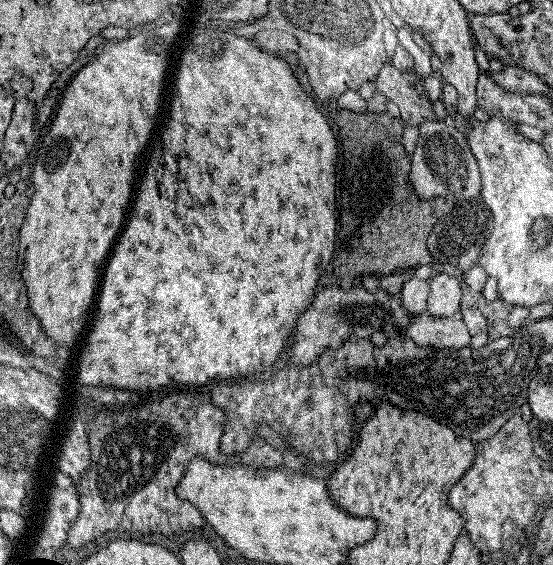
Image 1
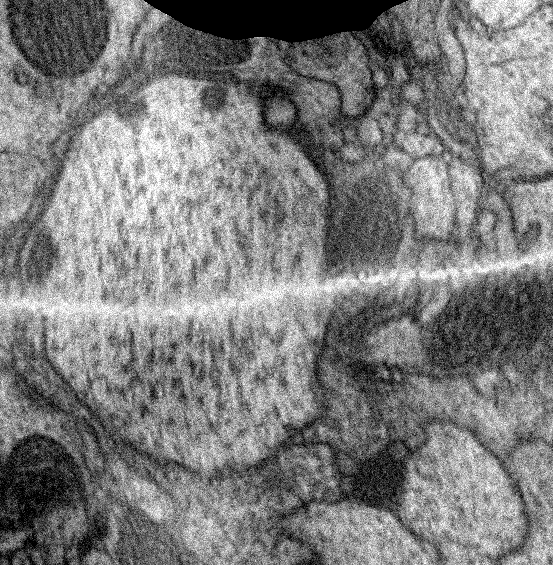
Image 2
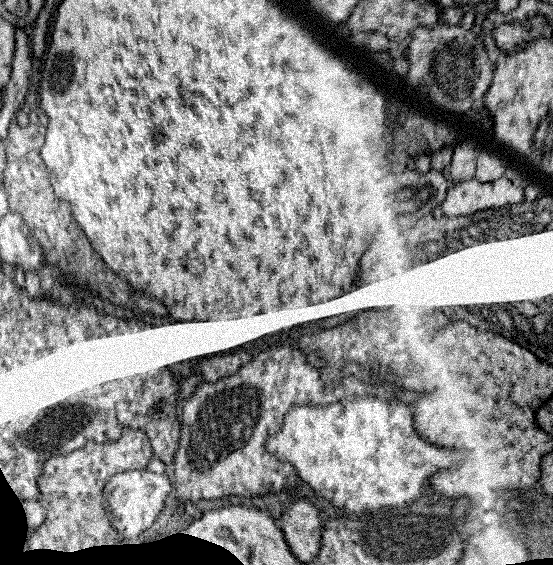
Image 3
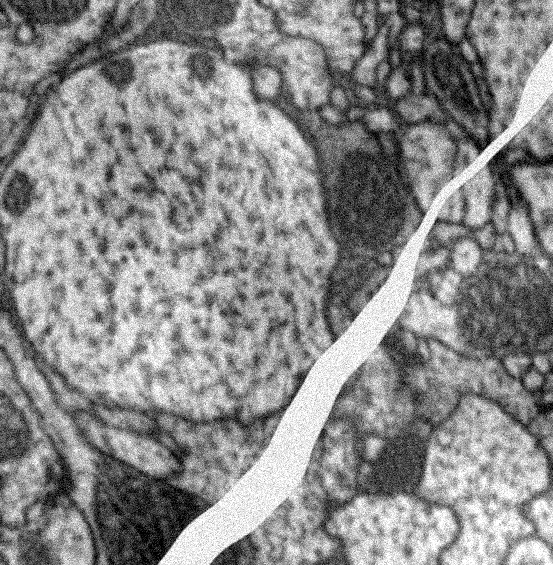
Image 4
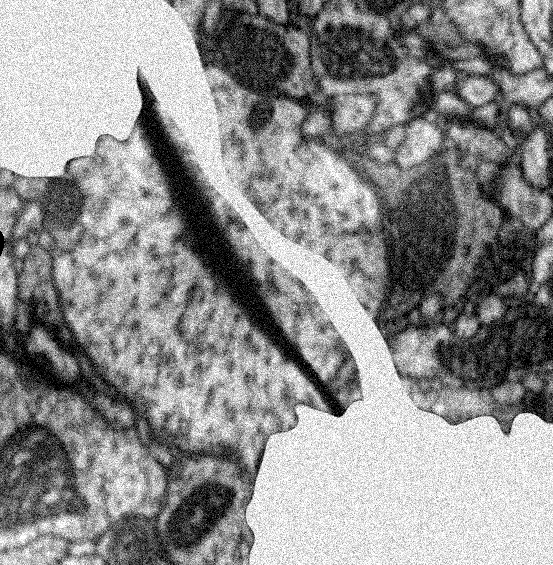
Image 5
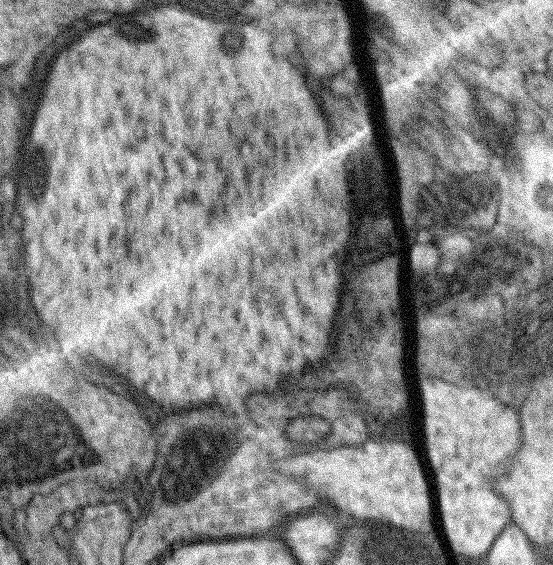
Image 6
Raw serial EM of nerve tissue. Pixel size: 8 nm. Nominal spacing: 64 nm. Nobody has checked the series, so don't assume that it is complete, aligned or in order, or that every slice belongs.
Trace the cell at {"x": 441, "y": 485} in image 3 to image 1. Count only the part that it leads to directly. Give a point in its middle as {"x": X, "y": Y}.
{"x": 406, "y": 468}

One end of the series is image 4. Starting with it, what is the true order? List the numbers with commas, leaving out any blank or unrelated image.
4, 2, 5, 6, 1, 3

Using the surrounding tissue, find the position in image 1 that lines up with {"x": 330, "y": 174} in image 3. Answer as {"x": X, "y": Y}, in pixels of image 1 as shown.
{"x": 263, "y": 259}

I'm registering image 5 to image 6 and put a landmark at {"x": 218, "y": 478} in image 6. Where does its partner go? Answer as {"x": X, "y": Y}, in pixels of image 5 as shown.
{"x": 221, "y": 535}

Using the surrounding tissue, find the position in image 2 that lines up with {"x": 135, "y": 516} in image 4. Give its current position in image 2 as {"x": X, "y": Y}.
{"x": 148, "y": 564}

